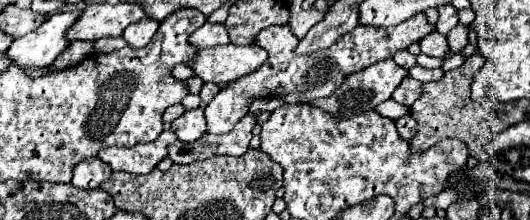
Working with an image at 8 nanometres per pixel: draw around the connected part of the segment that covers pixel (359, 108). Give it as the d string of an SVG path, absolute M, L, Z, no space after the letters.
M392 59L388 61L378 61L358 73L352 73L344 85L340 87L340 91L336 91L334 95L326 97L326 99L320 99L320 101L314 101L314 107L320 107L328 113L332 113L334 117L352 117L356 113L364 113L364 111L370 111L374 109L376 105L380 105L382 101L390 99L392 91L402 83L402 79L408 75L408 71L400 65L396 65Z

